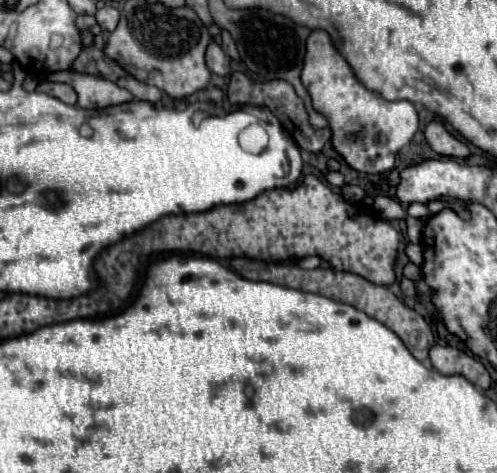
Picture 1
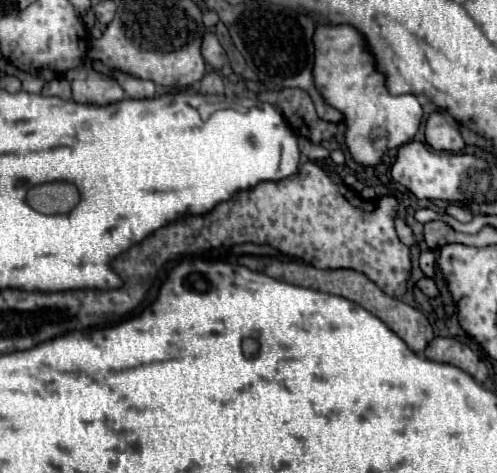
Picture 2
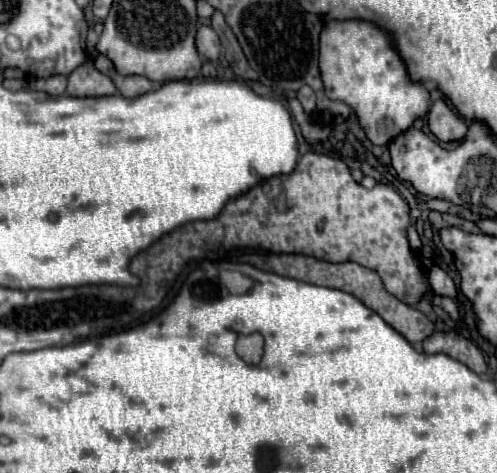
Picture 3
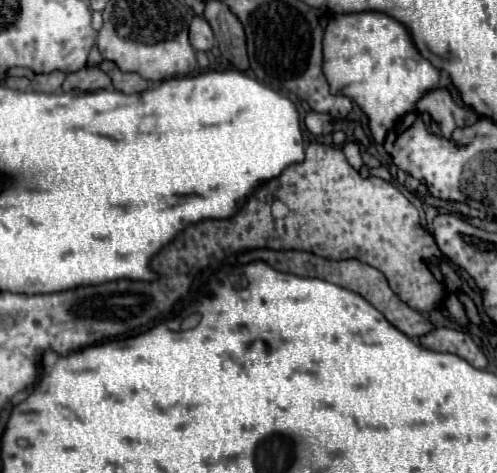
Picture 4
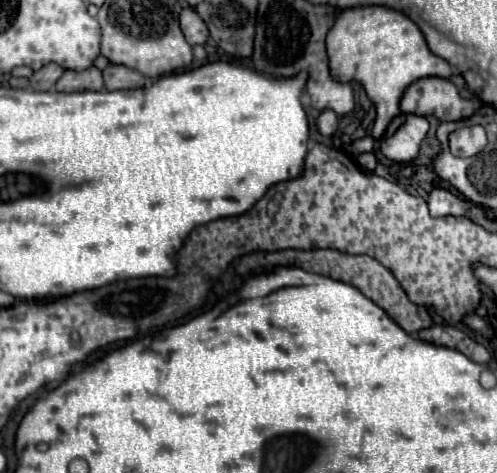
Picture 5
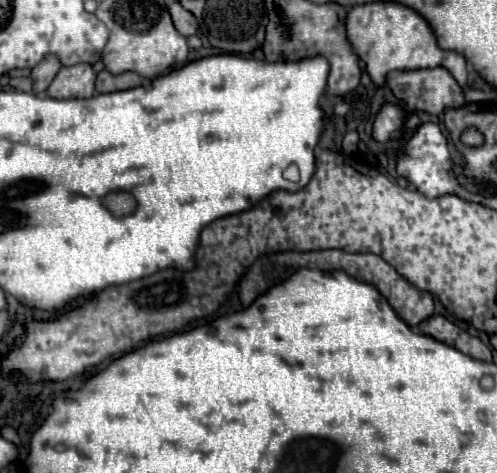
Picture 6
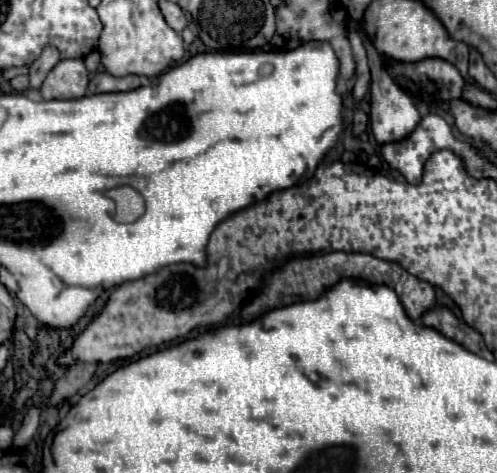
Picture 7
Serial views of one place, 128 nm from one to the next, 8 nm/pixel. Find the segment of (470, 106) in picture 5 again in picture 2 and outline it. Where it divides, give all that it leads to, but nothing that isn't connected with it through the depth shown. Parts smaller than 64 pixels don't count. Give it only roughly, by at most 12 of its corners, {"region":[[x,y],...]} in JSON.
{"region":[[438,110],[428,116],[426,142],[440,152],[464,148],[460,130]]}

